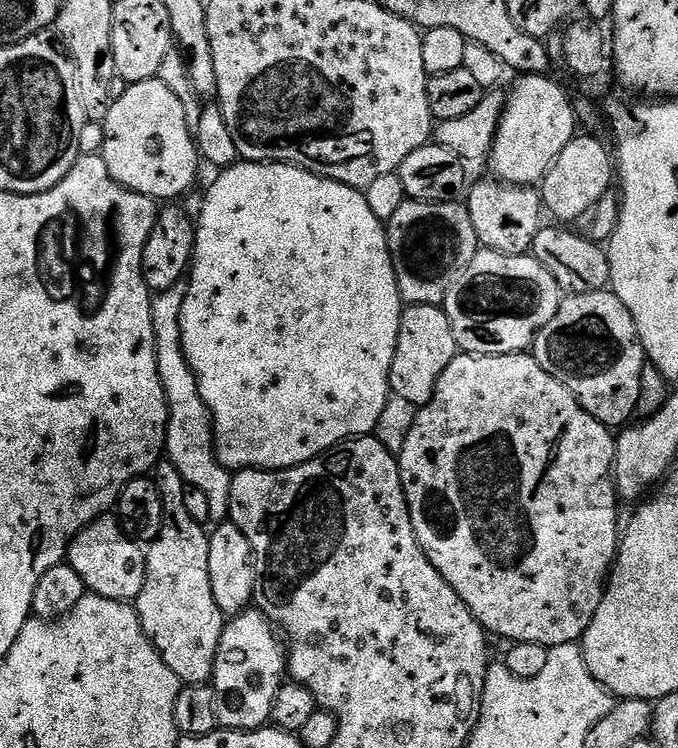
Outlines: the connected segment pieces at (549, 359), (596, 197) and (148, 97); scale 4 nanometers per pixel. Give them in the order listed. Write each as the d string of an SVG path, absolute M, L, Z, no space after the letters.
M612 291L565 295L558 314L542 326L530 352L546 374L558 378L576 395L577 402L607 428L619 429L636 416L646 357L630 310Z
M577 134L558 154L542 181L542 204L557 216L557 221L579 222L596 205L614 184L614 156L600 140Z
M158 78L129 84L125 92L111 101L104 128L104 149L102 155L110 178L124 188L148 196L157 202L176 202L180 195L196 180L196 171L202 168L202 157L196 143L193 125L188 123L188 111L178 102L177 96Z

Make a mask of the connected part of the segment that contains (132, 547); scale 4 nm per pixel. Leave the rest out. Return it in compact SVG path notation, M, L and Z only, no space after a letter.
M105 514L82 529L68 545L66 562L82 578L85 589L91 595L106 600L135 602L144 585L146 552L124 531L115 515Z

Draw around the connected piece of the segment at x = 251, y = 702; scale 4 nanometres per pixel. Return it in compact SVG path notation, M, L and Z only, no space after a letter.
M245 610L231 617L218 642L210 681L216 699L217 725L238 732L265 727L271 721L274 698L285 680L286 648L277 629L258 610Z

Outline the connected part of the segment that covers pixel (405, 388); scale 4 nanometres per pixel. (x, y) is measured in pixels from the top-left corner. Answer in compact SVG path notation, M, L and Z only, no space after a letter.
M413 304L405 307L398 330L398 350L394 350L394 366L390 366L388 386L391 395L406 398L406 402L417 406L428 404L430 398L434 398L434 390L438 386L438 378L442 378L442 370L450 366L457 354L454 326L450 326L450 318L443 307L435 304Z

